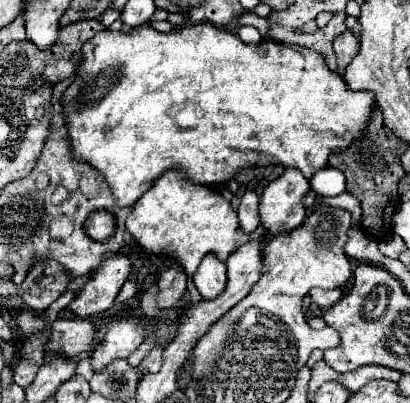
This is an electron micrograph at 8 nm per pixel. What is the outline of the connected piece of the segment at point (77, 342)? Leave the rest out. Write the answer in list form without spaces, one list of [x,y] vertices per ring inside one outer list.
[[[56,319],[46,351],[78,357],[82,353],[94,353],[100,343],[94,323],[86,319]]]

